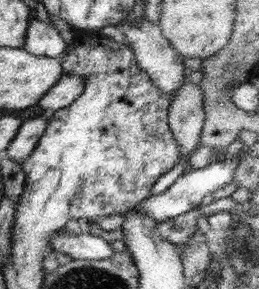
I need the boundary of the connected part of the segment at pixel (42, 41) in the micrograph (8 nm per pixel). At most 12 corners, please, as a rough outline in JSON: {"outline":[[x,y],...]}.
{"outline":[[29,20],[23,49],[60,59],[67,44],[52,24]]}

